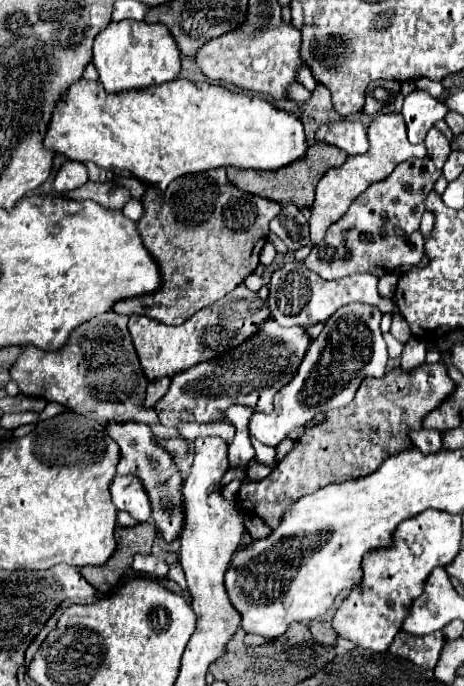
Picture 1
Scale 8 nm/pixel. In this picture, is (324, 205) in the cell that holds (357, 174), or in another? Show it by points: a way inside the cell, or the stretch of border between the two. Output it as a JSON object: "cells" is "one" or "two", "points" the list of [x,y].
{"cells":"one","points":[[340,189]]}

